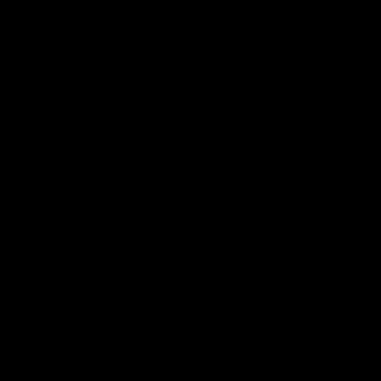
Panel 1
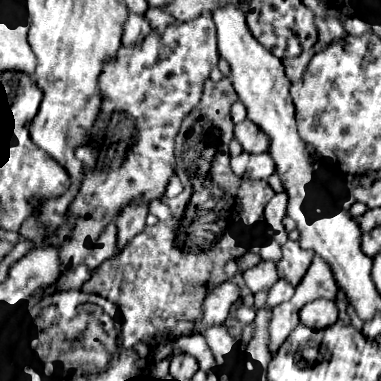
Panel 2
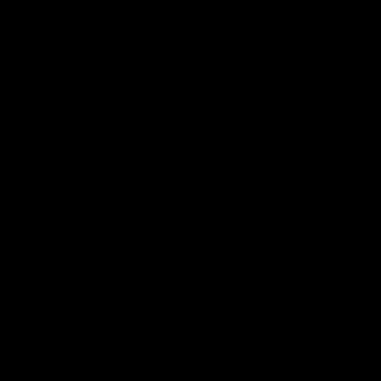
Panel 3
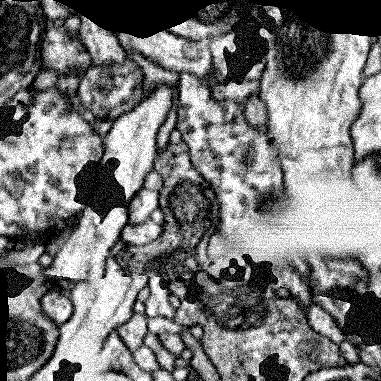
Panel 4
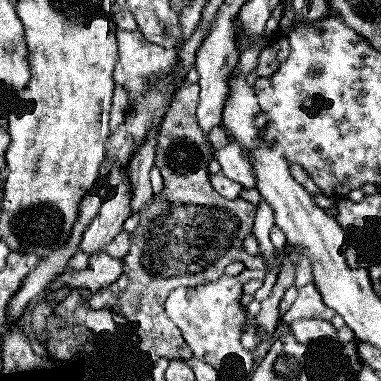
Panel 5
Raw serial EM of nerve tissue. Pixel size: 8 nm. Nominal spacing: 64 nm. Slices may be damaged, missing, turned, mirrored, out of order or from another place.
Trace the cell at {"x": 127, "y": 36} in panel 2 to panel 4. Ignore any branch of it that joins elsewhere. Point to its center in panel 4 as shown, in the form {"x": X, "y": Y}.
{"x": 256, "y": 113}

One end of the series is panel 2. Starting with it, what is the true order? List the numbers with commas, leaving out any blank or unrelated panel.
2, 4, 5

